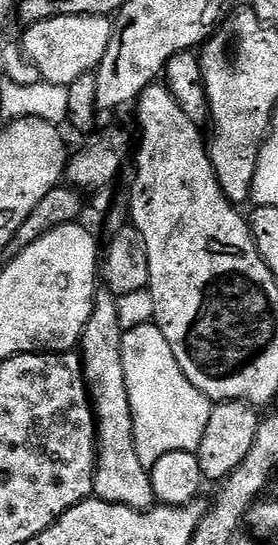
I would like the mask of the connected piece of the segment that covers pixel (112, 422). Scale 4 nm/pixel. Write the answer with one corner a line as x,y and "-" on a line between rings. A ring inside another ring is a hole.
109,293
99,294
94,300
94,312
80,344
82,367
86,371
86,390
90,392
90,405
94,408
94,434
98,444
93,498
128,505
128,509
149,511
156,500
149,470
140,465
140,456
136,453
132,405
128,405
128,385
124,381
122,333
117,298

